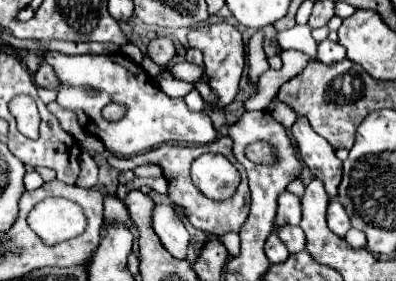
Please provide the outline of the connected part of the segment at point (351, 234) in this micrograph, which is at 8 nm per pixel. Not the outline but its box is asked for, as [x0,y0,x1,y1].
[344,229,366,249]

